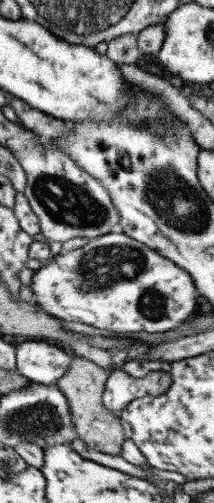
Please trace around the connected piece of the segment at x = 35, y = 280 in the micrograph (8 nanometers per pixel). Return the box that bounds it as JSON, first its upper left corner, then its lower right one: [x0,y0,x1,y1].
[30,230,198,334]

